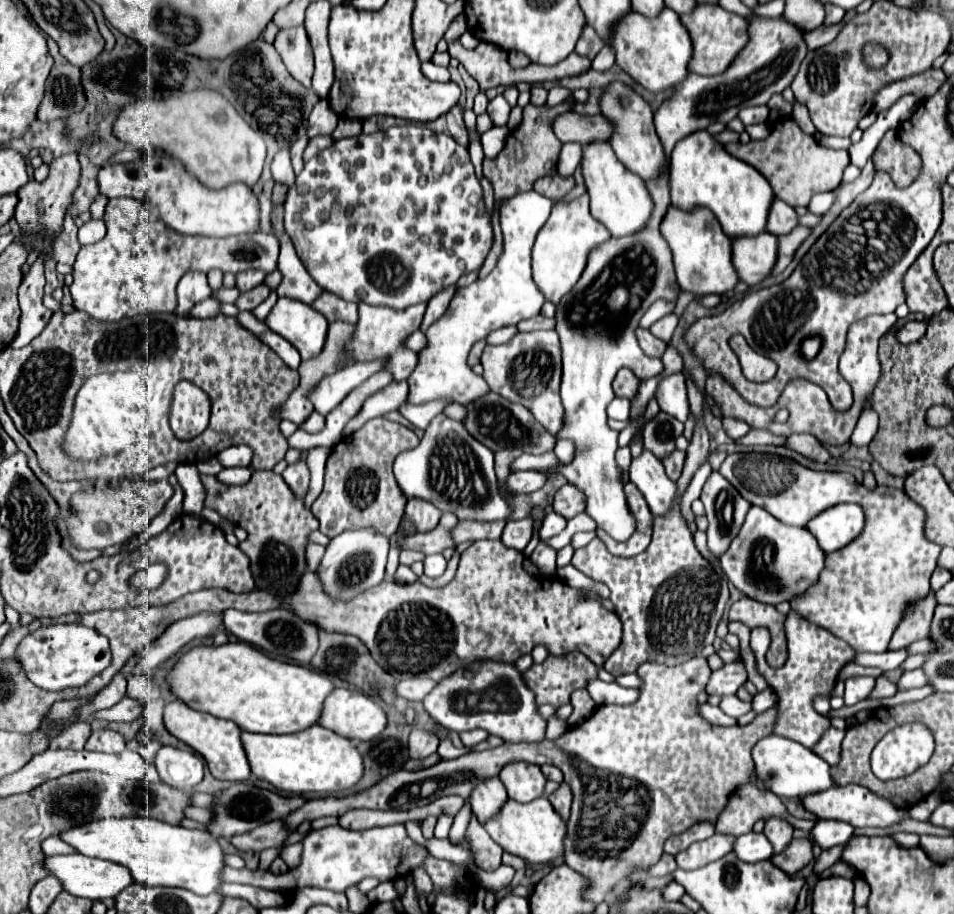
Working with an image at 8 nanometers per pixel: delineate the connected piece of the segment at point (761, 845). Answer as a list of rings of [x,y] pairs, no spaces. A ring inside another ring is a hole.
[[[755,831],[741,835],[735,841],[733,851],[745,863],[755,863],[755,861],[771,859],[771,855],[773,855],[773,849],[771,849],[771,843],[767,841],[767,837],[763,833],[755,833]]]

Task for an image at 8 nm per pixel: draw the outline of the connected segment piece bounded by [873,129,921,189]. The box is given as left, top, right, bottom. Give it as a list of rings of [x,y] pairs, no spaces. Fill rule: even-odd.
[[[887,131],[873,153],[873,165],[879,171],[887,171],[893,183],[903,189],[909,187],[921,169],[921,157],[899,141],[897,131]]]

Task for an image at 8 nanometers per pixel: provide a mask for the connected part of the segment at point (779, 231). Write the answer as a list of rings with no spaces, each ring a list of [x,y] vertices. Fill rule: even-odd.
[[[775,199],[775,203],[771,205],[769,219],[767,219],[767,231],[773,235],[787,235],[797,225],[799,225],[799,217],[797,217],[795,209],[791,205],[783,203],[781,199]]]

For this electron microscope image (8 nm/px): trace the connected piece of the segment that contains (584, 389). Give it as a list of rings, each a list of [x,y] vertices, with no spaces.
[[[659,177],[647,183],[649,193],[655,201],[655,209],[649,225],[635,237],[609,239],[589,255],[589,265],[585,267],[577,285],[559,301],[555,311],[555,331],[561,339],[563,349],[563,377],[561,377],[561,403],[565,409],[563,429],[555,435],[557,439],[571,439],[575,443],[575,459],[569,465],[561,465],[557,455],[521,455],[511,465],[513,471],[523,469],[557,469],[567,477],[569,483],[579,487],[587,495],[587,513],[603,527],[613,539],[625,541],[635,531],[635,521],[627,509],[623,495],[623,483],[619,481],[619,467],[615,463],[617,435],[607,425],[605,407],[613,399],[611,383],[615,373],[621,367],[637,371],[641,381],[663,371],[659,359],[647,357],[635,337],[635,329],[647,307],[663,297],[677,299],[677,289],[673,287],[675,271],[671,261],[671,249],[659,233],[659,223],[667,213],[669,201],[669,183],[667,177]]]

